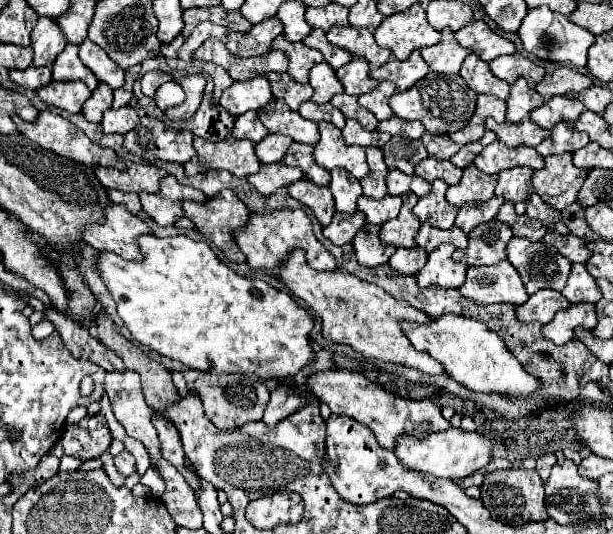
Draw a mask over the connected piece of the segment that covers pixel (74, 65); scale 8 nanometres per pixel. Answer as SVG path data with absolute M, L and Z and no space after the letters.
M67 44L65 50L57 56L57 60L53 64L53 80L55 82L81 80L89 86L89 90L95 90L99 84L95 74L89 68L85 68L83 62L79 60L79 46L75 46L75 44Z

